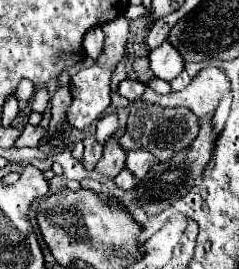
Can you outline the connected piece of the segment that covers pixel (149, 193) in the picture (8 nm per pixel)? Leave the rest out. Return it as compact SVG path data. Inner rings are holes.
M209 121L201 123L201 131L199 137L191 143L191 147L187 147L185 151L177 153L171 161L167 163L155 163L145 179L141 179L135 185L135 201L139 203L139 207L147 213L147 215L157 215L161 211L165 211L171 203L175 203L177 199L181 199L185 193L191 191L191 187L195 185L195 179L203 175L205 167L211 163L213 159L213 149L215 149L215 133L213 133L213 125Z

